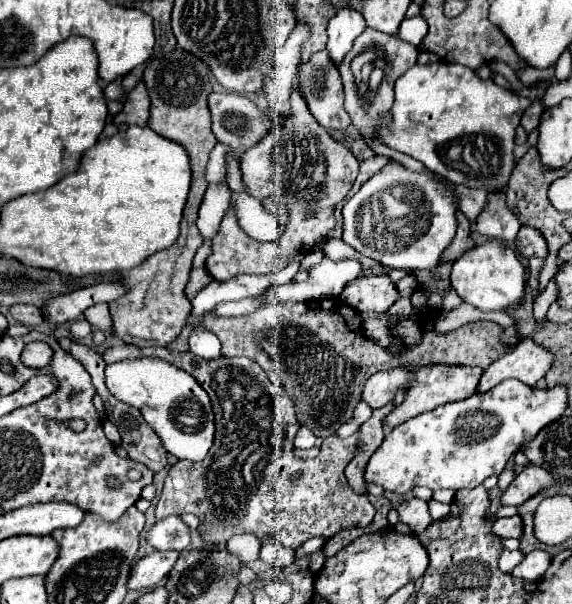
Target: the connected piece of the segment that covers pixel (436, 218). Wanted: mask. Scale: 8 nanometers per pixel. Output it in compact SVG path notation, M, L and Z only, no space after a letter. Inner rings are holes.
M388 164L382 172L372 176L342 208L344 236L342 240L356 248L356 252L380 262L386 268L402 268L416 272L434 272L442 262L442 252L452 244L456 236L456 212L458 204L450 190L446 190L432 174L418 174L406 170L402 164Z

